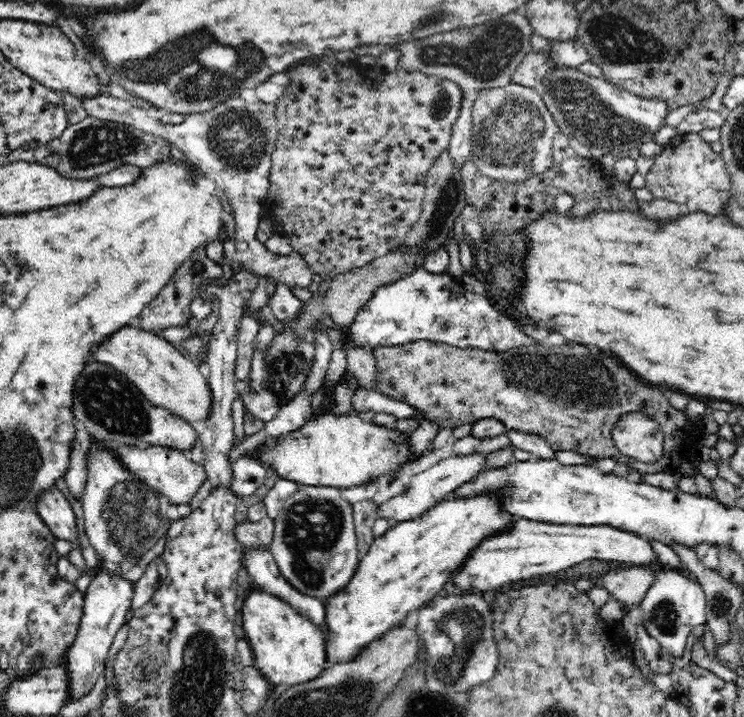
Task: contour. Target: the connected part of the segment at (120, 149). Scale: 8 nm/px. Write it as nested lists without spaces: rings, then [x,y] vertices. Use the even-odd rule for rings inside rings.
[[[86,116],[76,124],[68,125],[60,138],[36,149],[19,149],[10,154],[10,162],[40,162],[50,166],[60,175],[70,179],[94,179],[104,172],[110,172],[122,164],[137,166],[139,169],[150,168],[156,162],[172,162],[171,144],[158,136],[143,132],[128,124],[98,120]]]

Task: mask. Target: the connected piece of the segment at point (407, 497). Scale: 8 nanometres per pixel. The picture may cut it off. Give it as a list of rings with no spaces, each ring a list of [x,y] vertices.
[[[476,452],[470,456],[453,456],[440,460],[429,469],[412,476],[410,485],[402,494],[398,494],[388,500],[386,504],[378,506],[378,517],[387,521],[396,520],[396,522],[412,521],[419,518],[423,513],[437,506],[439,502],[447,499],[461,484],[471,482],[483,467],[485,456],[486,454]]]

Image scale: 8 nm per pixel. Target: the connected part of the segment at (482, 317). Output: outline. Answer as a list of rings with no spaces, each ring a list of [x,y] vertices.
[[[422,268],[404,280],[377,289],[372,299],[358,310],[356,318],[348,325],[347,338],[351,344],[367,349],[430,341],[501,352],[536,343],[517,325],[510,316],[494,308],[491,295],[469,292],[462,284],[456,284],[456,280],[447,272],[434,274]]]

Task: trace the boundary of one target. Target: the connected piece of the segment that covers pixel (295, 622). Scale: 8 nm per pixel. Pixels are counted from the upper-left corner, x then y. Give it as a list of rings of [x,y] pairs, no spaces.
[[[256,586],[243,602],[246,640],[254,653],[255,667],[271,684],[302,684],[318,678],[326,669],[327,638],[319,626],[300,615],[287,602]]]

